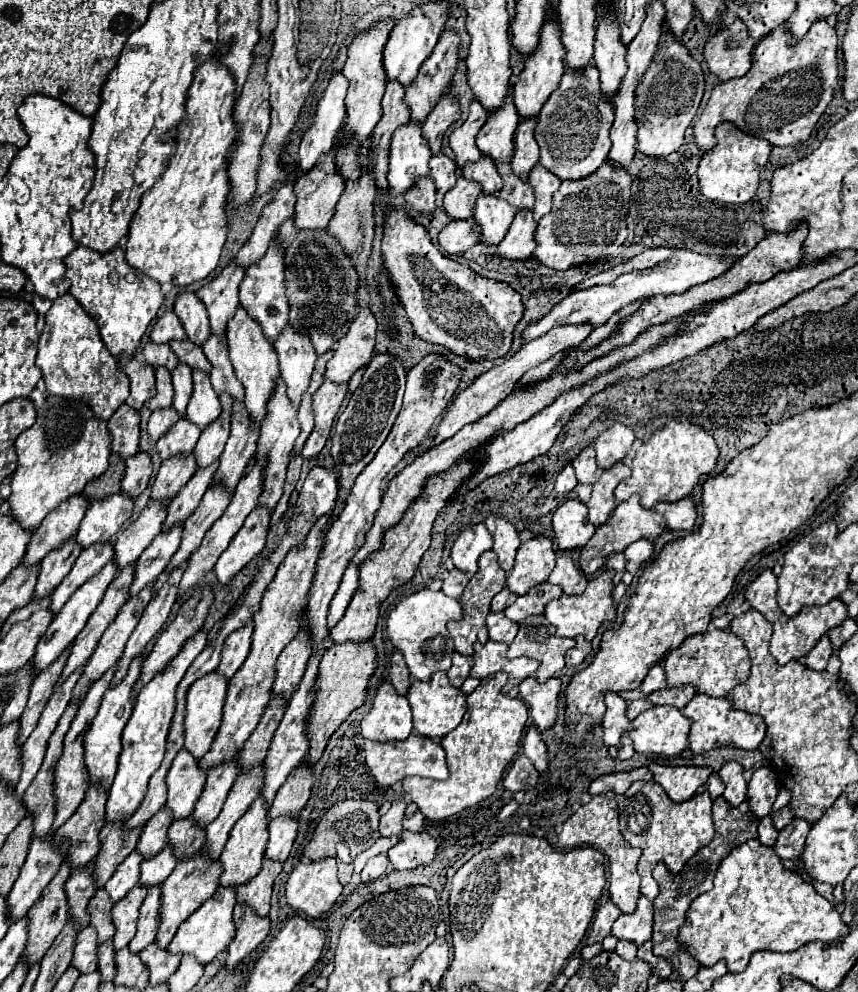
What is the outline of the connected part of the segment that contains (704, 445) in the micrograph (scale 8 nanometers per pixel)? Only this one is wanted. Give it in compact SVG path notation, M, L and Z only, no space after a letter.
M670 419L638 449L632 461L632 475L614 489L616 501L626 501L630 495L636 493L640 495L640 505L644 509L650 509L658 501L680 501L692 493L702 475L714 471L716 459L718 445L714 437L710 437L700 425Z

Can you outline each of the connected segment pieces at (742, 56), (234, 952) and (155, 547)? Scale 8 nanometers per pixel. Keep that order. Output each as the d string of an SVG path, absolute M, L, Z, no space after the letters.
M736 19L732 27L718 29L704 47L704 61L712 75L720 81L742 77L750 69L752 49L756 41L748 35L746 25Z
M242 907L242 913L236 923L236 935L226 951L224 969L228 973L234 973L240 967L242 959L248 953L252 953L266 939L268 931L270 931L268 917L258 917L248 907Z
M176 527L170 531L170 535L156 535L150 547L138 557L134 567L134 581L130 585L128 595L136 597L148 583L152 583L158 577L158 571L166 567L166 559L178 549L178 535L182 533L182 527Z

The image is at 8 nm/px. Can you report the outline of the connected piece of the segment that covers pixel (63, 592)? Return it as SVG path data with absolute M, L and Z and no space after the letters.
M104 543L102 547L88 547L86 551L80 553L80 557L76 559L72 571L66 575L66 579L54 589L52 593L52 603L50 603L50 611L56 615L66 601L72 597L72 593L82 587L88 579L92 579L94 575L98 575L102 571L102 567L114 557L114 549L110 543Z

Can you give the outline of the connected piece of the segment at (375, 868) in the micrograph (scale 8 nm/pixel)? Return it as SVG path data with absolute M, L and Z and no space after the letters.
M386 853L372 857L372 859L366 863L366 867L362 869L362 881L370 881L370 879L380 877L380 875L386 871L386 865L388 865Z

